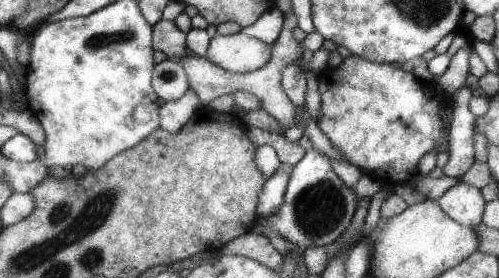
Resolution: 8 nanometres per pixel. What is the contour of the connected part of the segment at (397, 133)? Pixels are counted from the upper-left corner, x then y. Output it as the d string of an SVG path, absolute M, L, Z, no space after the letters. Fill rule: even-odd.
M351 55L346 58L338 67L327 68L317 76L318 86L321 96L320 116L318 117L319 128L327 135L334 148L339 150L347 162L358 166L362 170L362 174L366 174L371 178L381 182L383 185L391 184L391 186L407 183L413 178L413 172L417 170L417 162L421 160L423 154L427 154L429 150L439 150L439 152L449 150L448 135L445 136L445 128L443 128L443 120L441 114L437 110L437 96L441 98L441 93L437 94L433 84L427 83L427 86L421 86L423 80L415 78L415 74L401 70L399 63L376 63L369 59Z

